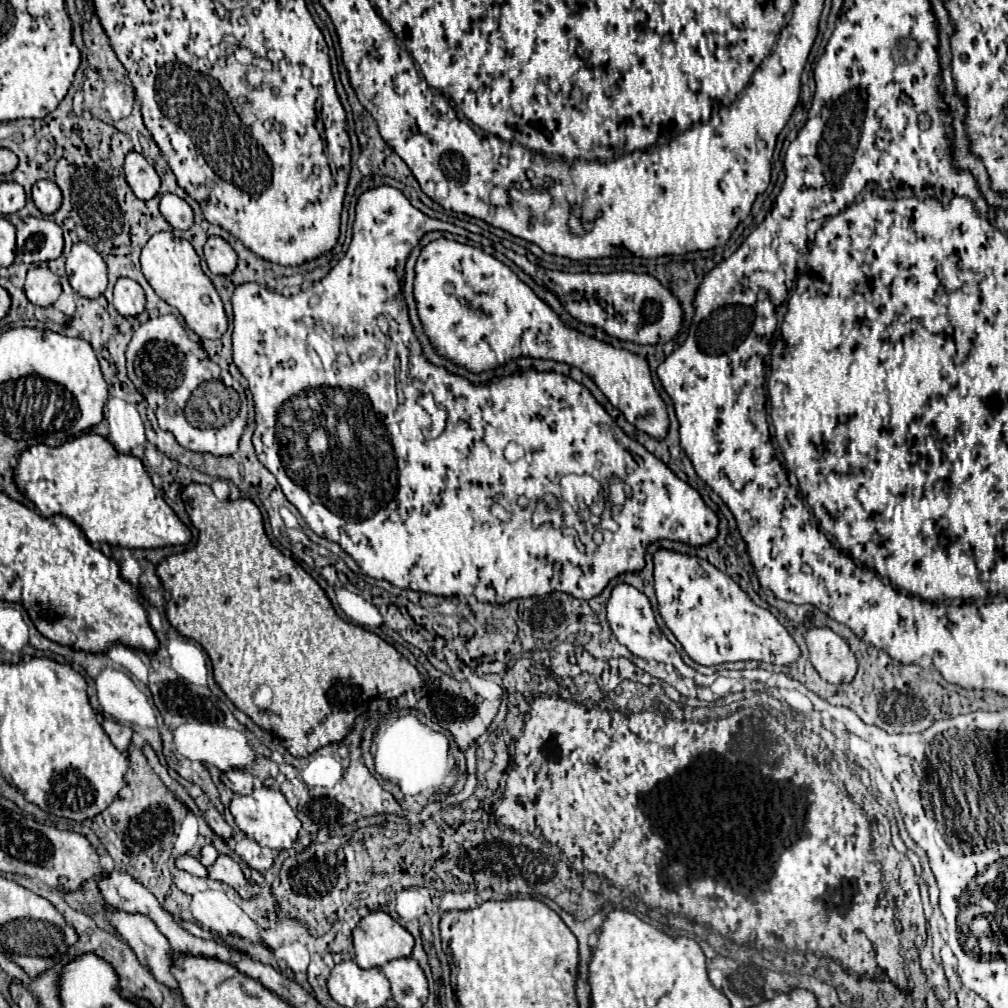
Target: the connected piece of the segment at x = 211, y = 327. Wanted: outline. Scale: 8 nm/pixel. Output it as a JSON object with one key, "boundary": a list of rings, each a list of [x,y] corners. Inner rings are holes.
{"boundary":[[[158,232],[154,234],[148,244],[142,248],[140,254],[142,274],[146,276],[148,284],[154,288],[154,292],[166,300],[170,306],[174,306],[186,320],[188,328],[194,330],[200,338],[220,338],[228,330],[228,318],[222,306],[222,300],[212,286],[210,278],[200,268],[200,258],[194,252],[192,244],[188,240],[174,236],[172,232]],[[208,296],[210,302],[204,304],[202,298]]]}

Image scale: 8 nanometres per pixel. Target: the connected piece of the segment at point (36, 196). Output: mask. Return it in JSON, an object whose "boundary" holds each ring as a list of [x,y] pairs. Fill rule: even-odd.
{"boundary":[[[38,180],[32,188],[32,200],[42,214],[54,214],[62,204],[62,192],[52,180]]]}

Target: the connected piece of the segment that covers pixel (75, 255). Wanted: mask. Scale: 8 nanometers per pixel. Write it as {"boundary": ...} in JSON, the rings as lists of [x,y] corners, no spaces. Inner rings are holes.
{"boundary":[[[74,244],[66,258],[66,274],[74,292],[98,298],[108,286],[107,266],[90,244]]]}

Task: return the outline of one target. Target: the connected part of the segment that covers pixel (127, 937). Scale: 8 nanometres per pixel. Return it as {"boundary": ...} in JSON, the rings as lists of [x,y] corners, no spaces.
{"boundary":[[[108,908],[108,918],[122,936],[122,940],[134,950],[140,964],[144,964],[158,982],[162,982],[174,992],[180,992],[170,970],[172,948],[168,944],[168,938],[160,934],[156,924],[148,916],[126,914],[114,908]]]}

